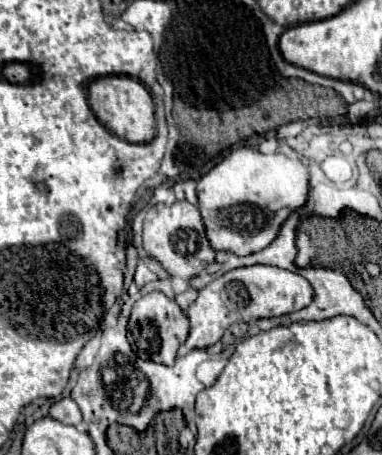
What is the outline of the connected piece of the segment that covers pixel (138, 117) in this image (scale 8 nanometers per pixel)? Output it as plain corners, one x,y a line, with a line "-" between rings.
107,75
107,77
93,79
87,87
87,99
91,109
95,109
97,119
117,137
129,143
147,143
153,139
155,135
153,99
139,81
121,75

